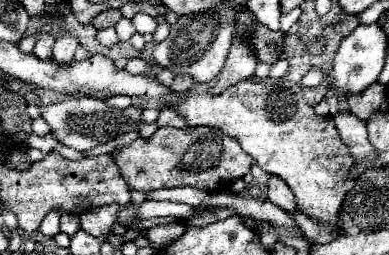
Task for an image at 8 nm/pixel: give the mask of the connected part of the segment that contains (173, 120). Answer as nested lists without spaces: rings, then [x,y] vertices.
[[[166,107],[166,109],[162,109],[160,111],[160,117],[158,117],[158,125],[160,127],[188,127],[188,123],[186,123],[186,119],[182,119],[182,115],[178,115],[174,109],[170,109],[170,107]]]

